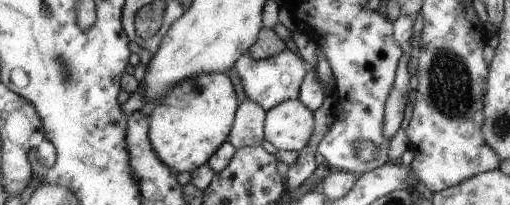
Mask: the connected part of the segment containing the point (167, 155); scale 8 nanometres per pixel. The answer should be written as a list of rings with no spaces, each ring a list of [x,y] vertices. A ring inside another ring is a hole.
[[[200,72],[175,83],[147,112],[147,140],[158,158],[174,174],[194,171],[213,156],[226,140],[234,112],[236,96],[226,74]]]

